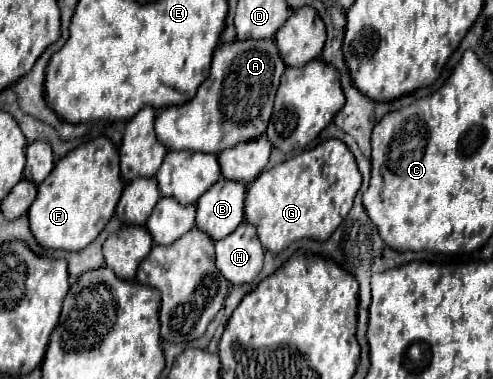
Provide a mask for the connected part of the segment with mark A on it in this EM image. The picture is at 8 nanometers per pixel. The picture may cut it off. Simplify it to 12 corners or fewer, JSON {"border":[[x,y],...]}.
{"border":[[272,38],[214,52],[208,80],[164,108],[168,150],[220,154],[266,132],[286,70]]}

